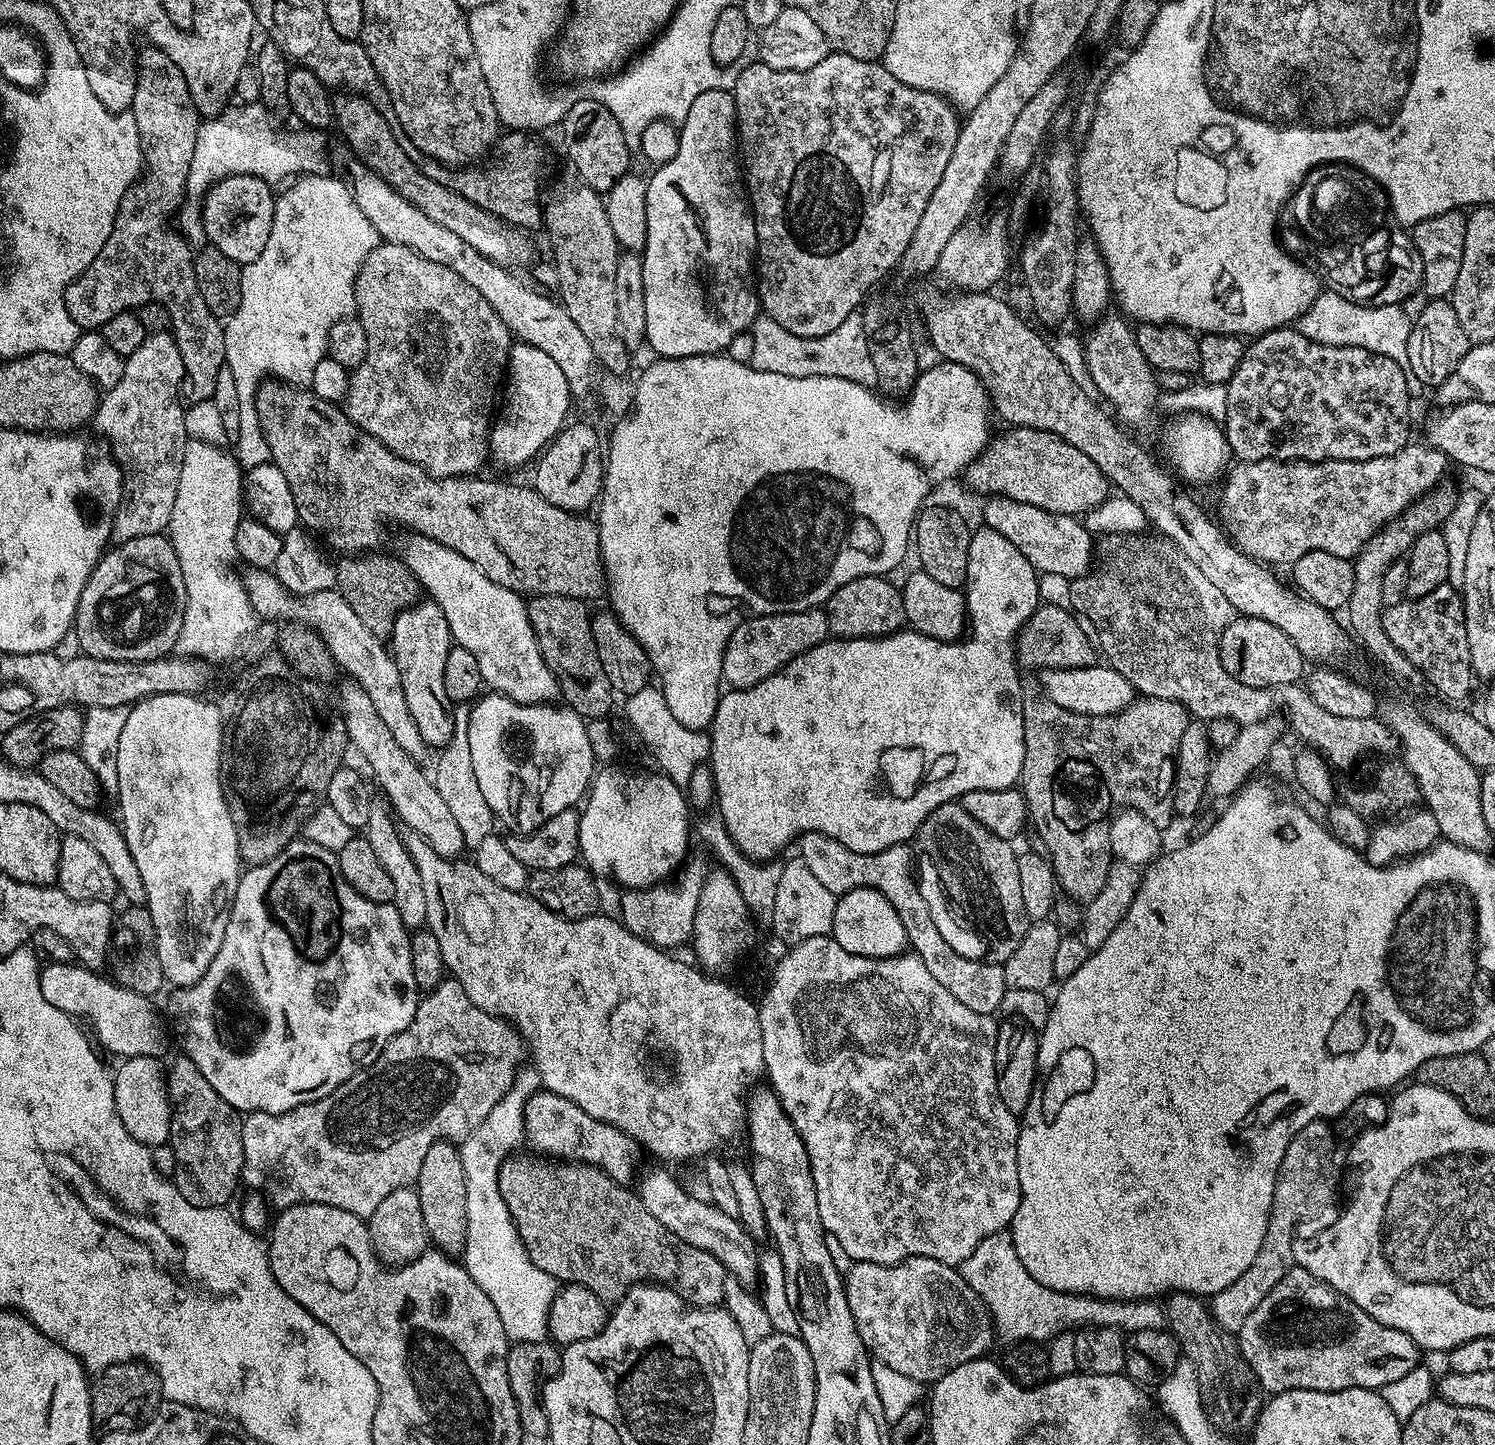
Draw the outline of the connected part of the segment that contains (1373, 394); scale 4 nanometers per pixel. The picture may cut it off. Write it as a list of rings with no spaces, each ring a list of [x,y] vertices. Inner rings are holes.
[[[1296,326],[1275,328],[1269,332],[1263,332],[1261,336],[1255,337],[1255,339],[1245,347],[1242,362],[1238,362],[1238,370],[1234,370],[1234,378],[1230,378],[1230,382],[1226,385],[1228,390],[1228,393],[1226,394],[1226,418],[1222,422],[1224,436],[1228,440],[1228,447],[1231,455],[1240,462],[1251,462],[1253,460],[1309,460],[1310,462],[1318,462],[1319,460],[1369,460],[1370,458],[1389,456],[1398,450],[1402,450],[1408,443],[1410,443],[1410,436],[1408,436],[1408,415],[1412,412],[1412,400],[1408,397],[1408,380],[1410,384],[1410,376],[1406,369],[1402,366],[1398,366],[1398,362],[1394,362],[1394,358],[1386,358],[1386,354],[1374,354],[1370,350],[1362,350],[1358,346],[1330,346],[1329,344],[1316,344],[1310,338],[1306,338],[1301,334],[1299,327]]]

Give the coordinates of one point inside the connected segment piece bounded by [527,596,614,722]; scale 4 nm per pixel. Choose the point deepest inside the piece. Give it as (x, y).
(563, 625)

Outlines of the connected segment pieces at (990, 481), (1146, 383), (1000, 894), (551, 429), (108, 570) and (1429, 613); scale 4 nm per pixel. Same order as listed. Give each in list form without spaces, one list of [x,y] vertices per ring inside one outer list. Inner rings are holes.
[[[1012,426],[1007,431],[1005,436],[991,439],[982,455],[962,474],[982,497],[1005,496],[1054,514],[1080,518],[1110,496],[1104,472],[1070,442],[1046,430]]]
[[[1105,314],[1091,325],[1092,333],[1088,340],[1086,336],[1083,341],[1086,366],[1094,378],[1097,393],[1112,403],[1111,411],[1125,425],[1148,424],[1152,420],[1152,407],[1156,404],[1157,377],[1146,362],[1142,350],[1138,350],[1133,325],[1123,315],[1115,315]]]
[[[958,802],[938,806],[938,810],[925,818],[910,847],[914,853],[914,871],[920,893],[942,938],[946,938],[946,942],[950,942],[966,958],[1003,965],[1018,949],[1030,925],[1026,906],[1022,906],[1017,849],[1012,849],[1009,841],[998,838],[998,834],[986,830],[986,826],[970,818],[970,814],[966,814]]]
[[[513,343],[506,369],[508,401],[498,412],[498,422],[490,428],[490,456],[500,464],[528,464],[539,457],[557,432],[565,427],[564,415],[574,401],[566,378],[554,358],[542,354],[538,346]],[[500,420],[500,424],[499,424]]]
[[[167,535],[159,536],[135,536],[129,540],[117,543],[113,552],[105,551],[96,569],[90,574],[86,586],[82,590],[82,598],[76,607],[74,621],[74,637],[80,643],[79,651],[86,656],[94,658],[106,658],[107,660],[156,660],[159,656],[169,655],[179,645],[180,631],[182,630],[182,618],[186,610],[186,582],[182,582],[182,566],[178,566],[178,554],[174,550],[172,541]]]
[[[1449,584],[1438,586],[1430,590],[1417,600],[1405,598],[1400,605],[1390,606],[1384,609],[1382,626],[1386,626],[1386,635],[1390,637],[1390,642],[1402,650],[1410,662],[1424,675],[1427,687],[1433,688],[1440,696],[1445,696],[1448,702],[1464,702],[1468,696],[1468,691],[1472,688],[1474,673],[1470,662],[1470,642],[1466,642],[1466,614],[1464,613],[1464,598],[1461,589],[1452,588]]]

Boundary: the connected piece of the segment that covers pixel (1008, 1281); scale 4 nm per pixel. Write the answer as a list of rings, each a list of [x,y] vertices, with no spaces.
[[[1008,1230],[982,1238],[974,1254],[959,1264],[958,1271],[964,1283],[978,1294],[987,1308],[995,1335],[1008,1340],[1004,1342],[1049,1342],[1060,1333],[1087,1327],[1119,1328],[1127,1334],[1138,1330],[1158,1330],[1166,1324],[1163,1307],[1155,1299],[1097,1300],[1042,1286],[1042,1282],[1030,1278],[1026,1266],[1018,1262],[1012,1233]]]

